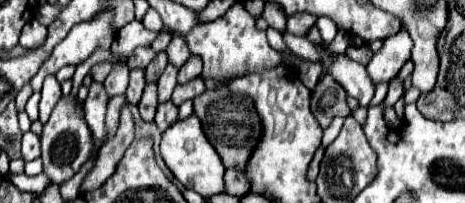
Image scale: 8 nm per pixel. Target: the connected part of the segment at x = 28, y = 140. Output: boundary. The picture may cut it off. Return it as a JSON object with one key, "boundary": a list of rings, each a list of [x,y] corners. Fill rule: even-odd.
{"boundary":[[[26,131],[22,135],[22,157],[24,161],[32,161],[40,157],[40,137],[32,131]]]}

